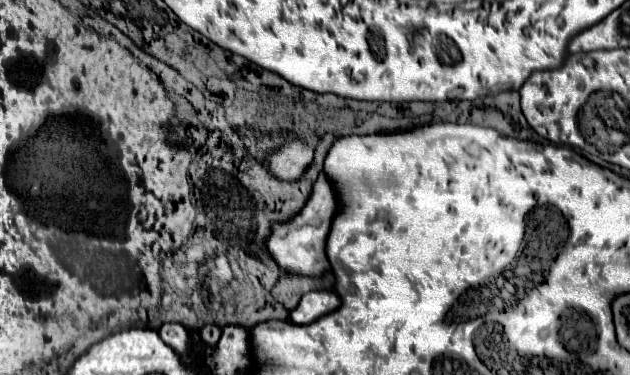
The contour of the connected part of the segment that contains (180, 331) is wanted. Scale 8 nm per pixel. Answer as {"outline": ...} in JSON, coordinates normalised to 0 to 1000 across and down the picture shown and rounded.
{"outline":[[[259,864],[252,875],[252,896],[262,917],[268,917],[275,933],[281,933],[287,949],[300,933],[300,880],[287,864]]]}

